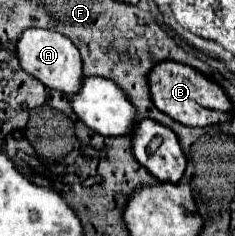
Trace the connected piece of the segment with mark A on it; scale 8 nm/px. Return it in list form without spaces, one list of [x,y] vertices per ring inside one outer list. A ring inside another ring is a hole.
[[[26,29],[18,41],[18,59],[22,69],[34,75],[40,83],[50,89],[56,89],[66,95],[78,93],[78,85],[82,85],[82,59],[78,47],[62,33],[50,29]]]

